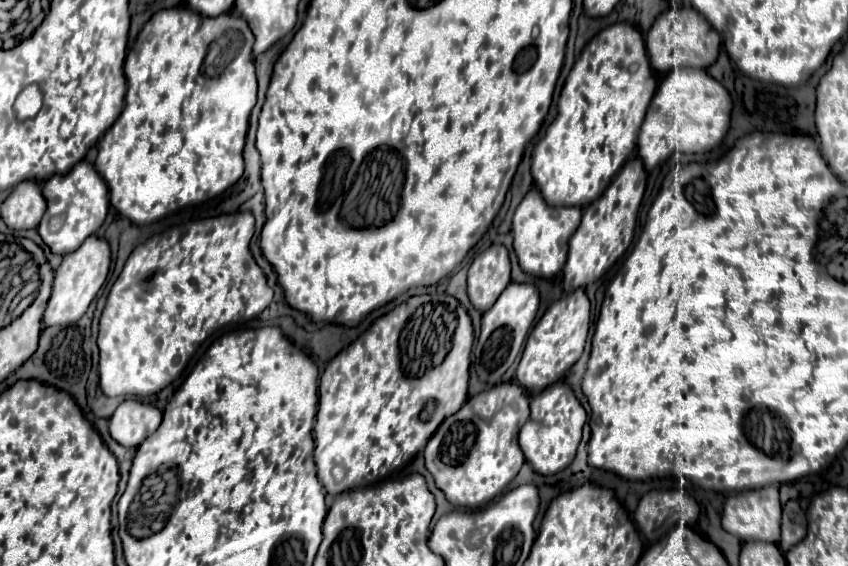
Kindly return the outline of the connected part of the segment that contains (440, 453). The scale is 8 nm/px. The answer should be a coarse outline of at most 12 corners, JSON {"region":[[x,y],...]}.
{"region":[[500,383],[448,417],[424,449],[452,505],[482,507],[518,475],[530,415]]}

